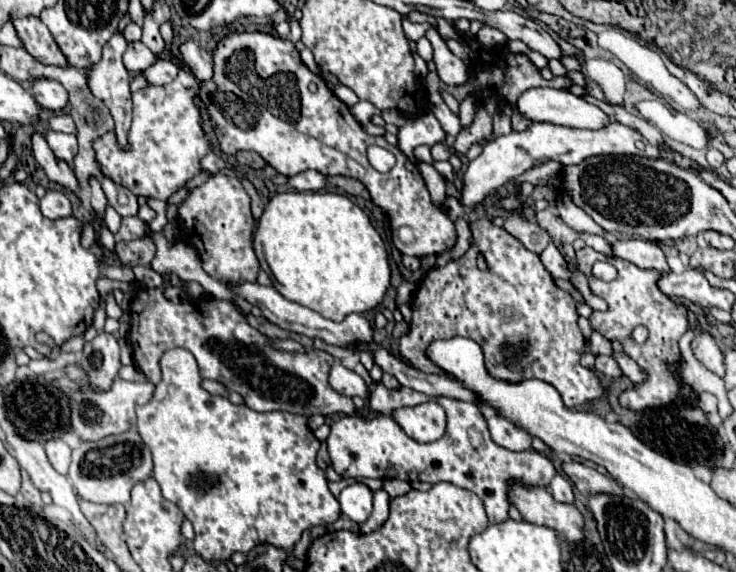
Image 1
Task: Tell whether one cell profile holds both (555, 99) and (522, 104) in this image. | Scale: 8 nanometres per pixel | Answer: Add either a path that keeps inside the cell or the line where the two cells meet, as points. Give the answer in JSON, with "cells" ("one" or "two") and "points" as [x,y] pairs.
{"cells":"one","points":[[538,103]]}

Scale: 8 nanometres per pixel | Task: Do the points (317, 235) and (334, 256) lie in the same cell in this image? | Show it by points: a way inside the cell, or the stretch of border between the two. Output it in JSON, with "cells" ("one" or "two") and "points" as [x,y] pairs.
{"cells":"one","points":[[327,243]]}

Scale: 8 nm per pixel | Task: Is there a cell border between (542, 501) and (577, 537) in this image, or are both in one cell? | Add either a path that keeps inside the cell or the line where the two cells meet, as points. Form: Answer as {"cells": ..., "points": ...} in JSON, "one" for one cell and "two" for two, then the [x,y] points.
{"cells":"one","points":[[561,517]]}

